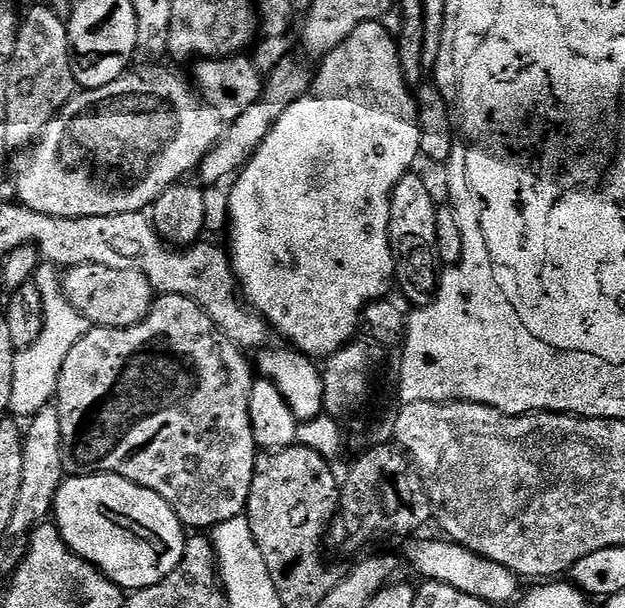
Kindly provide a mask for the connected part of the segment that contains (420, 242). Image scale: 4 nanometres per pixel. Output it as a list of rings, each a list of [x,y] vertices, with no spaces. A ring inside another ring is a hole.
[[[410,171],[389,196],[391,215],[389,216],[389,242],[393,248],[395,262],[395,285],[410,301],[410,306],[428,305],[437,294],[439,282],[439,262],[437,259],[437,210],[438,202],[433,202],[429,185],[417,174]]]

